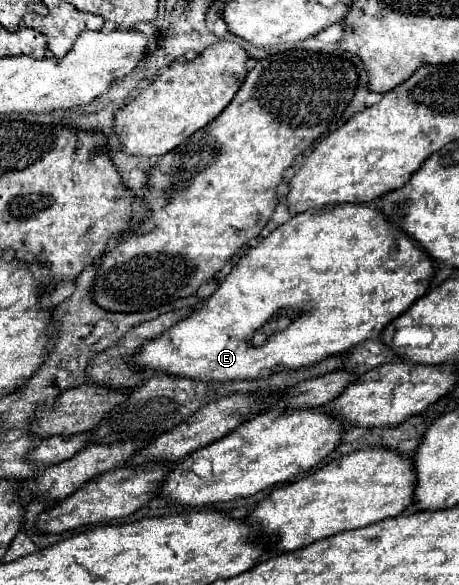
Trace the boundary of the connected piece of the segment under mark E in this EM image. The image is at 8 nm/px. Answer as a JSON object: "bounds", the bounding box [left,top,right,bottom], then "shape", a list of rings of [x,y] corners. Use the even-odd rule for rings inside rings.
{"bounds":[128,205,434,383],"shape":[[[334,205],[334,207],[322,207],[322,209],[310,209],[304,211],[296,217],[292,217],[288,223],[276,227],[268,237],[260,239],[258,245],[250,247],[250,253],[242,255],[238,263],[232,267],[232,271],[218,281],[216,291],[202,301],[198,309],[194,309],[184,321],[178,321],[170,329],[166,329],[160,337],[146,341],[132,357],[128,357],[128,365],[136,371],[152,371],[152,373],[164,373],[172,377],[188,377],[188,379],[198,379],[204,383],[228,383],[228,381],[242,381],[242,379],[262,379],[270,377],[274,371],[292,371],[300,367],[310,367],[326,357],[346,353],[352,347],[356,347],[362,341],[368,339],[378,339],[382,329],[396,319],[400,313],[404,313],[418,297],[422,297],[428,289],[428,283],[434,275],[434,263],[430,257],[424,257],[424,251],[402,231],[392,229],[392,225],[386,223],[386,219],[370,205]]]}

